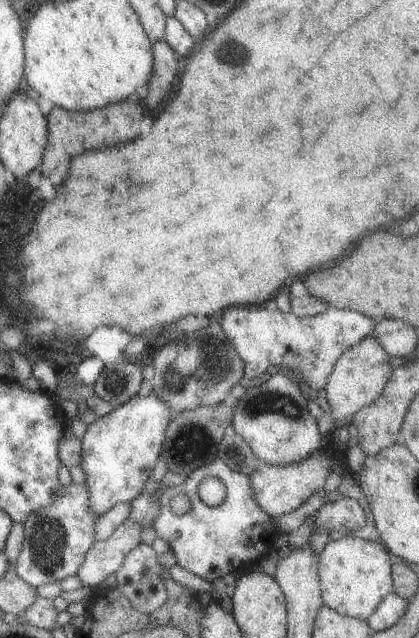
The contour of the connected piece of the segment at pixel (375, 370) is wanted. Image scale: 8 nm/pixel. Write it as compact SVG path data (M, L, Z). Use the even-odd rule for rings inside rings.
M364 338L352 348L344 350L324 386L334 422L339 424L344 418L353 418L364 406L370 406L380 396L394 370L388 352L374 338Z

